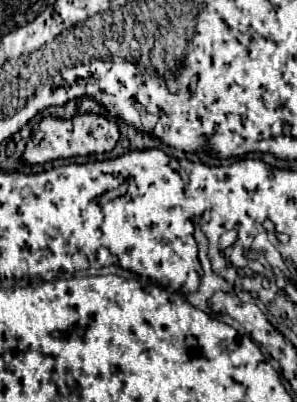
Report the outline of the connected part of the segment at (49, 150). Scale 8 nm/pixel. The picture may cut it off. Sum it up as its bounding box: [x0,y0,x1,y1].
[21,114,119,165]

